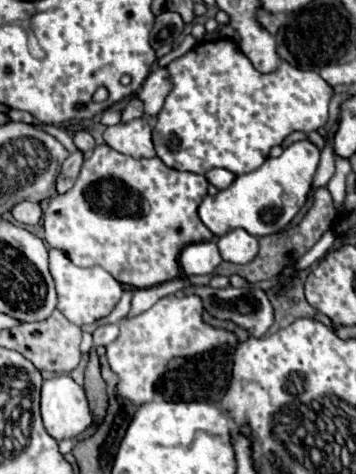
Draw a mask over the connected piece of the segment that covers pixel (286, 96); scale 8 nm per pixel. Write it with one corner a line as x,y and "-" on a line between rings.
228,38
200,42
196,48
170,62
168,72
174,88
158,114
156,126
152,128
152,140
156,156
174,170
206,174
212,168
226,168
240,176
258,168
262,160
268,158
270,148
278,146
294,130
312,132
328,120
332,88
316,72
302,72
280,60
278,72
260,74
240,52
236,42

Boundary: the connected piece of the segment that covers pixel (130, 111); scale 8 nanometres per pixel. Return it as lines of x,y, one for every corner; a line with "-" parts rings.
134,98
134,100
124,108
124,112
122,112
122,122
130,122
130,120
142,118
142,116
144,116
144,104
142,104
142,100

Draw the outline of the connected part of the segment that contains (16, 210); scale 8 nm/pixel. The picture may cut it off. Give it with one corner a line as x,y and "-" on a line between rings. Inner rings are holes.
20,202
12,208
12,216
20,222
20,224
26,224
26,226
36,226
40,222
40,204
34,204
34,202

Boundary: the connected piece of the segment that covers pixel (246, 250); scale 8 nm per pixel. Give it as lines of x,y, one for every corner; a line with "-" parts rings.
238,228
228,232
226,236
218,238
220,256
232,264
248,264
258,254
258,238
250,236
246,230

